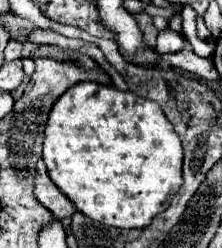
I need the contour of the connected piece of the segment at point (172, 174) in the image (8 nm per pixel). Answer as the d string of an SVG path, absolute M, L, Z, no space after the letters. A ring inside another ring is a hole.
M78 82L76 86L72 86L72 90L68 90L68 94L62 94L54 102L54 106L48 114L46 130L44 130L44 162L48 168L48 176L72 200L76 210L80 210L82 214L86 214L92 220L98 220L102 224L116 226L116 228L146 228L156 214L166 210L168 200L178 192L178 188L182 184L182 142L180 142L178 134L172 130L172 124L168 122L168 118L164 118L164 112L160 110L160 106L156 106L156 102L144 100L128 90L118 90L114 86L102 86L98 82Z

